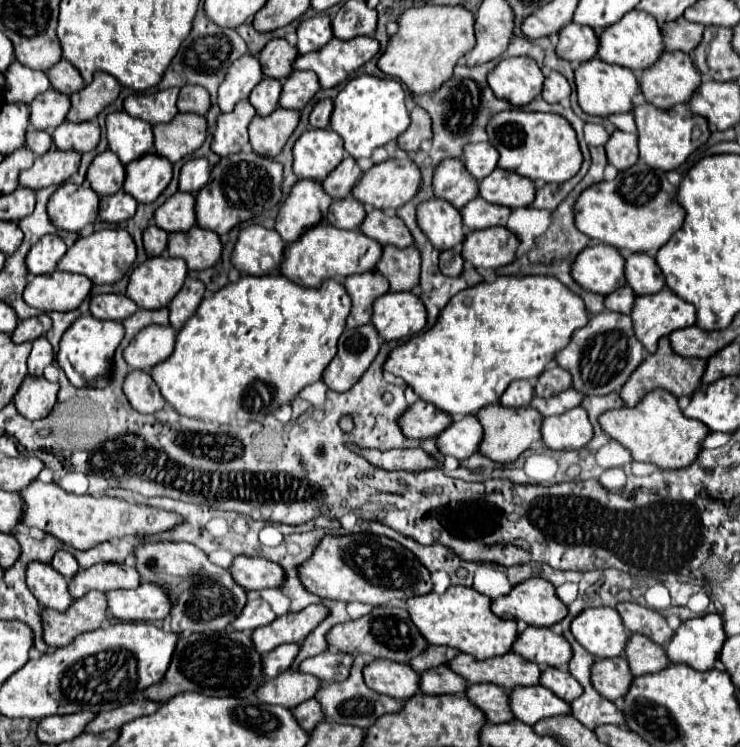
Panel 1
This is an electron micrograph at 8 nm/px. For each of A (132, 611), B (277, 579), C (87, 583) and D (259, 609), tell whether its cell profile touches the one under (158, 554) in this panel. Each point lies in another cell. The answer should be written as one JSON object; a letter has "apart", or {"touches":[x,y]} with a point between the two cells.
{"A":{"touches":[165,590]},"B":{"touches":[236,581]},"C":{"touches":[139,574]},"D":{"touches":[238,614]}}

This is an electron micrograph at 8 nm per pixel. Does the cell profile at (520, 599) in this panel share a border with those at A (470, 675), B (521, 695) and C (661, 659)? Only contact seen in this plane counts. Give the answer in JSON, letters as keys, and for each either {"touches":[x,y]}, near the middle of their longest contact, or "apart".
{"A":"apart","B":"apart","C":"apart"}

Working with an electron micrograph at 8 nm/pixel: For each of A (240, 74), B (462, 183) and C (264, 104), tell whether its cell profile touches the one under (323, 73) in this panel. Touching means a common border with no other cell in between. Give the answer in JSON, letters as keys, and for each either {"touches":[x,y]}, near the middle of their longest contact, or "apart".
{"A":"apart","B":"apart","C":"apart"}

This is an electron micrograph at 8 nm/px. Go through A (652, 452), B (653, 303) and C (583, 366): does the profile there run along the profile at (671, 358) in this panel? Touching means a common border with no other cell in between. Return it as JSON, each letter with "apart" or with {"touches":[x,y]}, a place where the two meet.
{"A":{"touches":[650,392]},"B":{"touches":[657,345]},"C":{"touches":[630,374]}}

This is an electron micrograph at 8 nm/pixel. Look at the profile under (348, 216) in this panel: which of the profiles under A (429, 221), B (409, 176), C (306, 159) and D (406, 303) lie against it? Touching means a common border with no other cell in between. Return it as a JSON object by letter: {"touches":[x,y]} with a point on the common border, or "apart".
{"A":"apart","B":{"touches":[359,201]},"C":"apart","D":"apart"}

